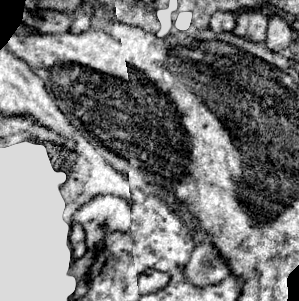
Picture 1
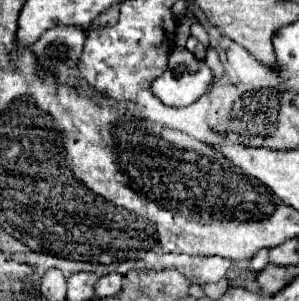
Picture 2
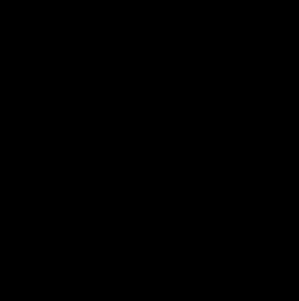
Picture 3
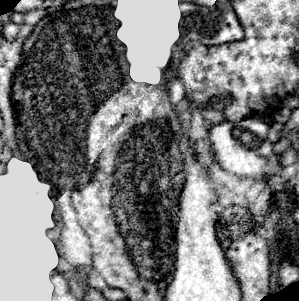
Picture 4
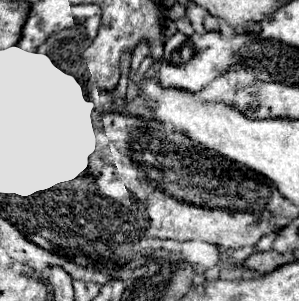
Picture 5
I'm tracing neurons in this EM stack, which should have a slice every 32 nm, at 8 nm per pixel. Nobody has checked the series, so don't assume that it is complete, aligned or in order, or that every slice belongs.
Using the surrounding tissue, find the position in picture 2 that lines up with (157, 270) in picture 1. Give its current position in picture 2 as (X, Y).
(105, 29)

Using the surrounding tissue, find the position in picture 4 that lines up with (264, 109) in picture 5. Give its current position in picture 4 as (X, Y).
(234, 243)

